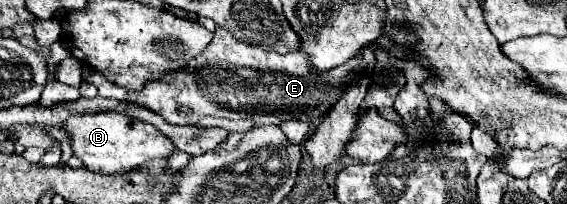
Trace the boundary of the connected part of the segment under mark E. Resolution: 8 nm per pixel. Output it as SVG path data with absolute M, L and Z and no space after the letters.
M217 26L213 42L205 48L201 58L197 58L197 64L185 66L171 76L165 76L161 82L147 82L139 92L129 92L109 82L101 72L93 72L87 82L97 86L101 96L145 106L163 116L169 124L195 126L203 116L229 120L249 116L257 126L267 126L281 124L291 118L313 120L325 116L335 106L339 94L351 84L351 80L337 84L337 78L355 78L363 72L365 66L357 58L351 58L343 66L335 66L325 74L313 74L307 54L265 52L237 40L229 30Z

